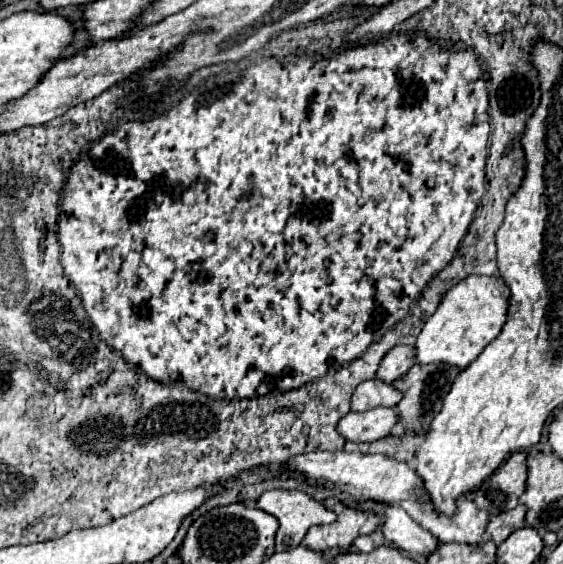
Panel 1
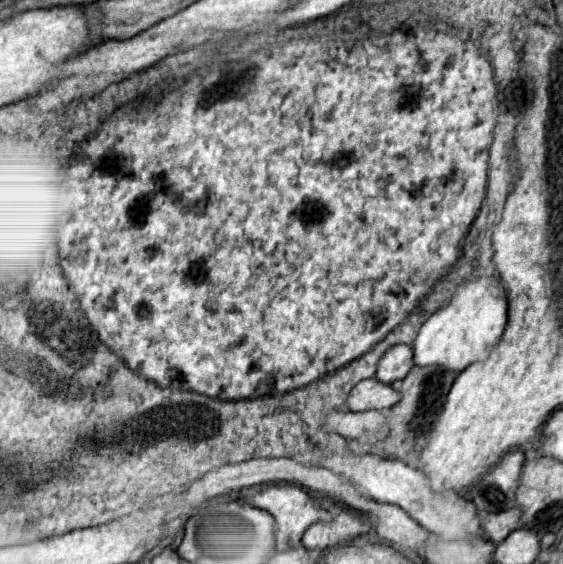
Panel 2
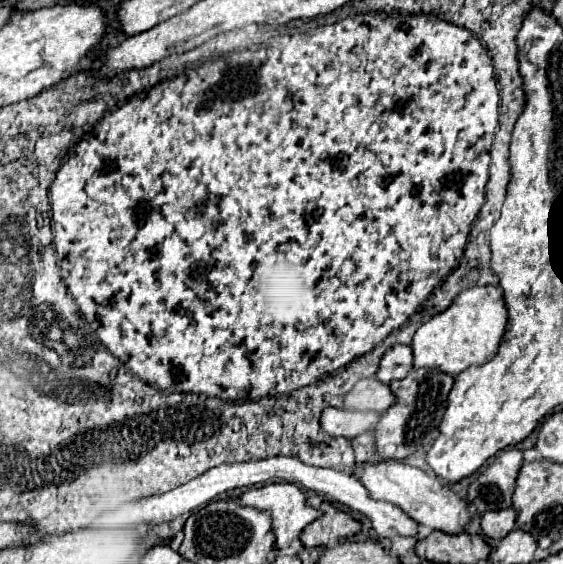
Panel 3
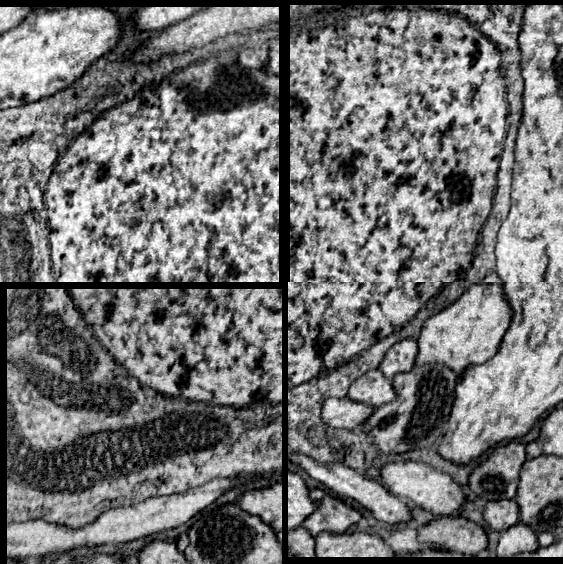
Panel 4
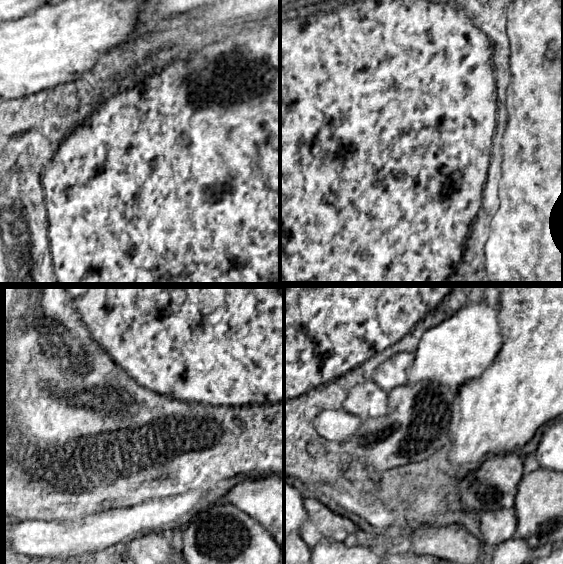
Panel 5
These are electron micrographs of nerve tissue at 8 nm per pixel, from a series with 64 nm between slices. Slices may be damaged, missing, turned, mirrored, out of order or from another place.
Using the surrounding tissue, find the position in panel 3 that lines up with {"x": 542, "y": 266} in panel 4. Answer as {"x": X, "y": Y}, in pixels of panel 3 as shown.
{"x": 534, "y": 262}

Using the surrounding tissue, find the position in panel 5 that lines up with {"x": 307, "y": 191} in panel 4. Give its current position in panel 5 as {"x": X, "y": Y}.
{"x": 297, "y": 186}

